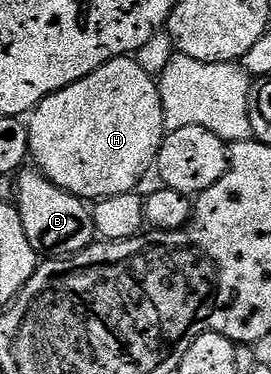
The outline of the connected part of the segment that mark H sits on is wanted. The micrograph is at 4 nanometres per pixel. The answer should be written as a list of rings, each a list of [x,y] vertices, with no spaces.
[[[132,56],[116,57],[91,75],[43,99],[33,110],[27,124],[32,164],[51,183],[86,203],[134,192],[138,188],[137,184],[144,179],[145,172],[154,168],[167,132],[158,82],[147,75],[147,71],[143,71],[143,67],[139,67]]]

